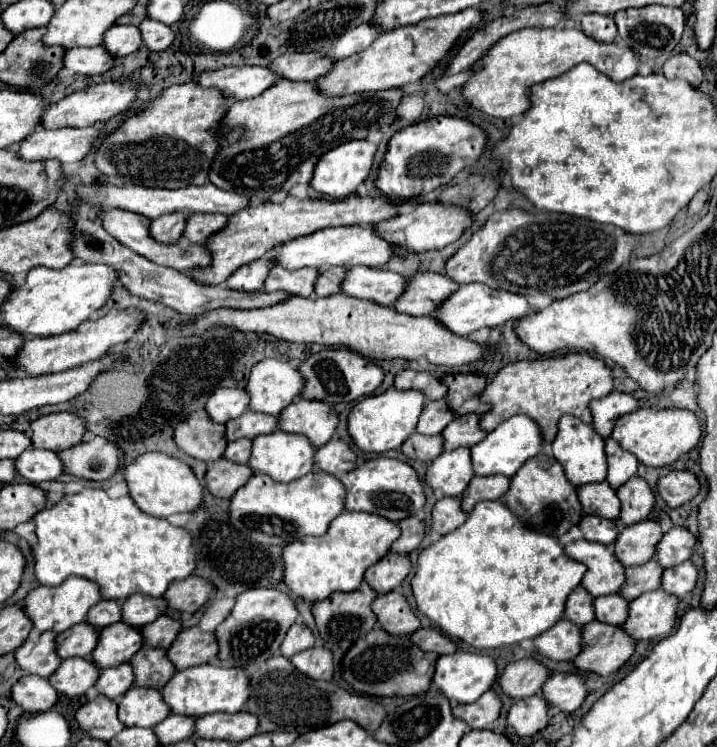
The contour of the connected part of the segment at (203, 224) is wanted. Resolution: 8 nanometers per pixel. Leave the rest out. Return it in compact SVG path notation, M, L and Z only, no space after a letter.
M190 214L184 226L184 238L192 244L204 244L212 234L222 230L228 224L226 214Z

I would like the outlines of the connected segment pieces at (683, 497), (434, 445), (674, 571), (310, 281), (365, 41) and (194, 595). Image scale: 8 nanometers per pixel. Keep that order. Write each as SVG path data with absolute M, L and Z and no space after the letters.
M672 470L658 482L658 494L670 508L678 508L690 502L700 492L700 480L690 470Z
M412 434L400 448L408 458L432 462L442 450L444 450L444 438L438 436L424 436L424 434Z
M688 560L688 562L672 566L672 568L668 568L664 572L662 590L682 598L684 594L694 590L696 582L698 582L698 568L696 568L696 564L692 560Z
M274 266L264 282L266 292L284 290L296 296L312 296L314 282L318 278L318 270L284 270L280 266Z
M370 24L352 28L352 30L344 32L344 34L338 38L336 46L334 46L332 50L324 52L324 56L332 58L332 60L348 58L348 56L352 56L352 54L356 54L356 52L368 48L368 46L372 44L372 40L374 40L378 34L380 34L380 30L374 28L374 26L370 26Z
M190 576L186 580L172 582L168 586L164 598L168 600L168 606L172 610L194 614L196 610L200 610L210 600L214 590L216 590L216 586L212 586L208 580Z

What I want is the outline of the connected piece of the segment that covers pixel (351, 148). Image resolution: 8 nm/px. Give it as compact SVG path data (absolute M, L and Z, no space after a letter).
M368 140L340 144L336 150L320 156L320 162L314 166L310 186L332 198L346 198L370 174L374 152L376 144Z

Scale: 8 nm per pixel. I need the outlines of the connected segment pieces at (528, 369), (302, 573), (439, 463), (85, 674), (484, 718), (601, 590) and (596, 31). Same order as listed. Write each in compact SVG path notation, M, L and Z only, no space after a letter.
M568 352L568 356L560 358L540 358L540 360L522 360L504 366L496 378L492 378L482 394L482 400L492 404L492 410L486 412L480 420L486 432L492 432L500 422L516 416L526 414L536 420L542 428L544 440L550 444L558 432L558 420L564 414L574 414L582 422L592 422L590 414L590 400L604 398L614 390L612 370L598 358L582 352Z
M342 512L334 518L326 534L298 538L284 548L284 582L294 594L306 600L324 600L336 590L360 590L364 572L390 552L390 546L398 536L400 526L388 518L364 512Z
M470 448L442 452L432 464L428 464L426 480L434 490L442 490L444 496L460 496L470 478L474 478Z
M68 658L62 666L52 674L50 682L68 698L76 698L86 694L100 678L100 668L90 658Z
M488 690L484 698L472 704L458 704L452 712L456 718L468 722L470 728L486 728L500 716L500 710L502 710L500 696L494 690Z
M576 540L566 544L564 548L570 558L582 562L588 568L582 586L592 596L616 594L626 582L626 568L618 562L618 558L614 558L608 546L588 540Z
M586 14L582 16L582 32L590 38L600 42L614 42L616 40L616 24L612 16L604 14Z

